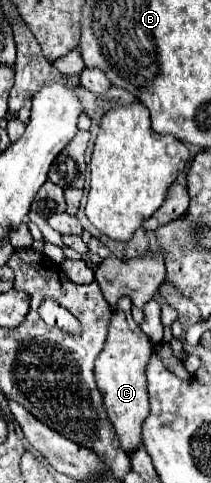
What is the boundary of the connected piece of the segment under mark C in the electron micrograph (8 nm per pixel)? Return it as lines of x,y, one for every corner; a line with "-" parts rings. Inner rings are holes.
121,301
117,313
113,313
109,323
109,335
105,341
105,349
101,351
97,365
95,365
95,379
103,393
105,411
117,431
121,447
127,455
141,443
141,425
149,415
149,395
147,395
147,377
145,367
151,359
153,343
149,337
139,329
139,325
131,317
129,301

